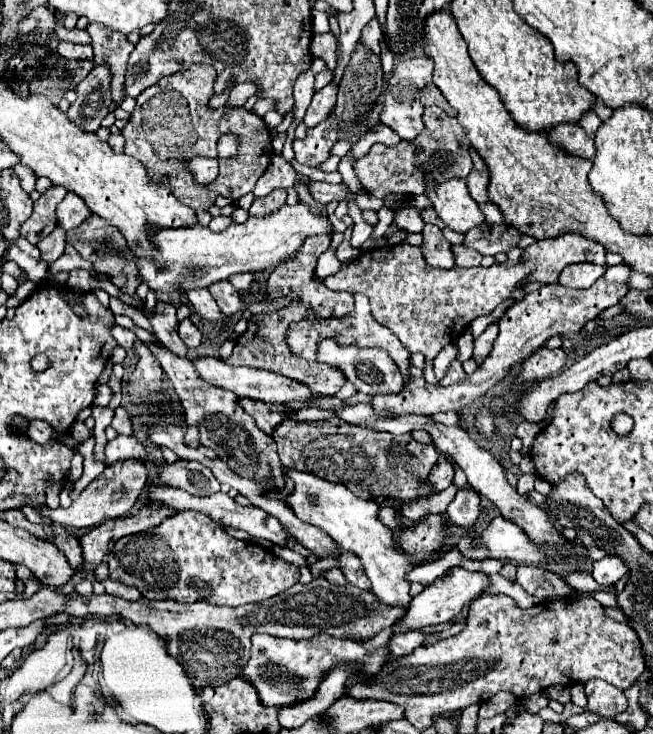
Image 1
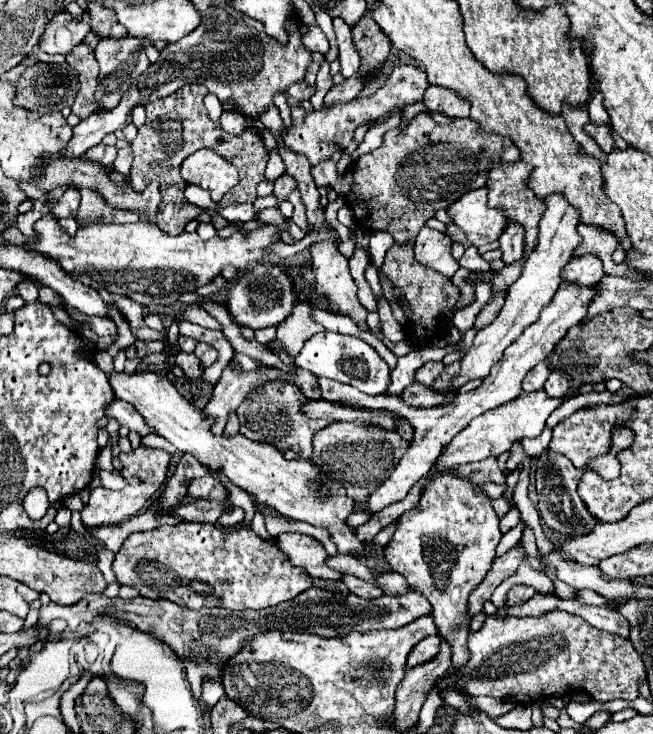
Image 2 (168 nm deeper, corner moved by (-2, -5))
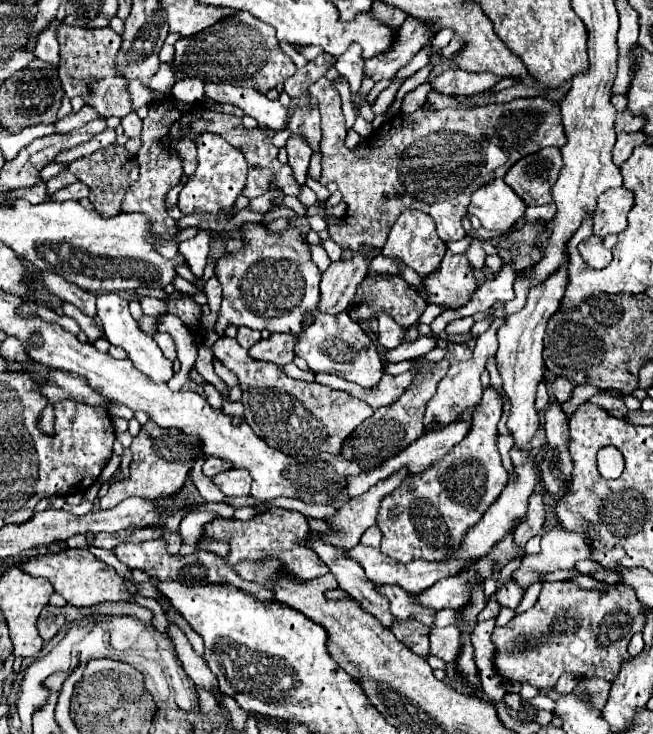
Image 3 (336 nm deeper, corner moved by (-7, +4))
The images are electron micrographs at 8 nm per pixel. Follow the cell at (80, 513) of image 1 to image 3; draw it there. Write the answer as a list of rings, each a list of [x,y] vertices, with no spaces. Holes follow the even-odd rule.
[[[148,421],[140,429],[140,433],[134,437],[130,449],[134,453],[132,463],[130,463],[130,479],[110,485],[108,493],[100,499],[100,509],[112,509],[126,497],[158,499],[158,497],[174,495],[176,491],[182,489],[194,461],[198,457],[206,459],[206,453],[202,451],[202,445],[198,443],[196,437],[186,435],[178,429],[162,429],[154,421]]]

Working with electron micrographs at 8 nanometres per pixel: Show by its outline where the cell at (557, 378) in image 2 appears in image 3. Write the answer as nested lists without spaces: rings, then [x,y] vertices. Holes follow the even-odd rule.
[[[556,379],[550,387],[552,387],[552,395],[556,397],[558,403],[566,403],[572,397],[574,385],[568,383],[568,379]]]

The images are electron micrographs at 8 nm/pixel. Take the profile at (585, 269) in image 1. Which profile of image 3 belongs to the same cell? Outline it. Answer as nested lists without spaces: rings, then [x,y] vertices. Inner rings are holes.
[[[596,235],[584,239],[578,245],[578,249],[580,249],[580,255],[586,259],[586,263],[592,269],[604,269],[612,261],[612,253],[602,245],[602,239]]]

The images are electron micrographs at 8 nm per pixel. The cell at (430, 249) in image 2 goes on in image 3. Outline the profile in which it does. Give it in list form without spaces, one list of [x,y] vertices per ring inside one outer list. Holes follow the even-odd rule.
[[[446,251],[438,271],[422,279],[418,293],[426,303],[434,303],[444,309],[458,309],[470,301],[476,289],[478,281],[466,255]]]

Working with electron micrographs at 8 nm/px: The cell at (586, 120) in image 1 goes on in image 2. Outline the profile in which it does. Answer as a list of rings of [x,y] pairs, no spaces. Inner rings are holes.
[[[595,92],[587,104],[587,110],[589,110],[589,118],[591,118],[591,124],[609,124],[609,114],[605,112],[603,108],[603,96],[599,92]]]

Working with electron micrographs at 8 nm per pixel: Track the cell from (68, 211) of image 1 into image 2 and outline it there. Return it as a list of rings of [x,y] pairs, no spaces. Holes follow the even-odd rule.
[[[67,188],[65,194],[61,196],[61,200],[55,204],[55,208],[53,208],[53,216],[55,216],[55,218],[77,216],[79,202],[81,202],[81,194],[79,194],[75,188]]]

